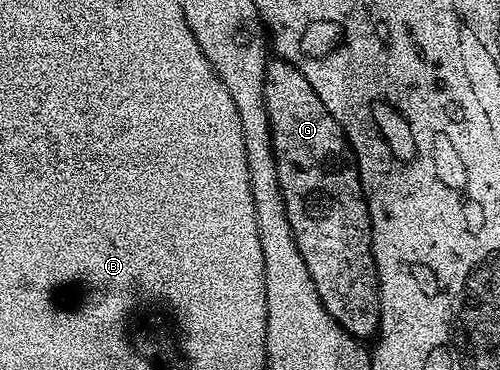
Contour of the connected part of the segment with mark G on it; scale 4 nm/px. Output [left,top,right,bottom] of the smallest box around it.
[265,56,379,340]

